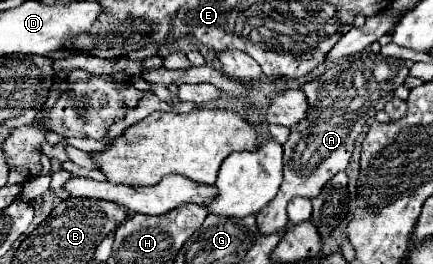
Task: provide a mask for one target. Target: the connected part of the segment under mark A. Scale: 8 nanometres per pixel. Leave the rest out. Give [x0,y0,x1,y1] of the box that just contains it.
[256,50,408,236]

